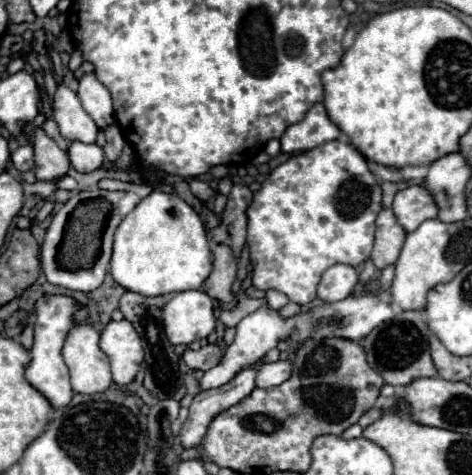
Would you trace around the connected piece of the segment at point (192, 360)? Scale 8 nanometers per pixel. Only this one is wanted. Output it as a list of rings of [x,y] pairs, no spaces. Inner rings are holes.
[[[204,345],[198,351],[188,349],[182,355],[182,359],[190,369],[202,369],[202,371],[212,369],[220,361],[220,357],[222,357],[222,351],[218,345]]]

